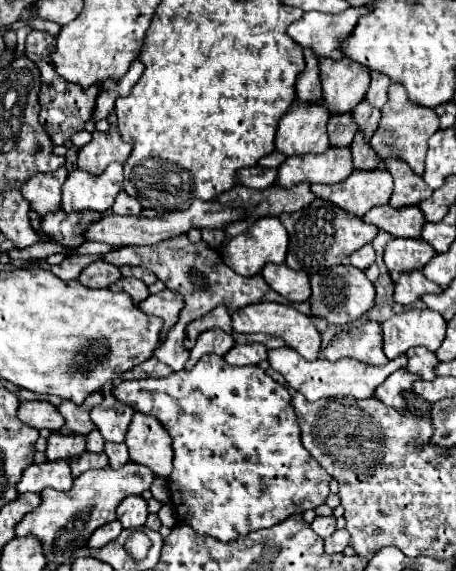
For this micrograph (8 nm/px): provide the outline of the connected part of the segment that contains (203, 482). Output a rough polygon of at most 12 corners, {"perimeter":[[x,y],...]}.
{"perimeter":[[204,355],[116,399],[172,437],[178,521],[232,543],[332,477],[288,389]]}

